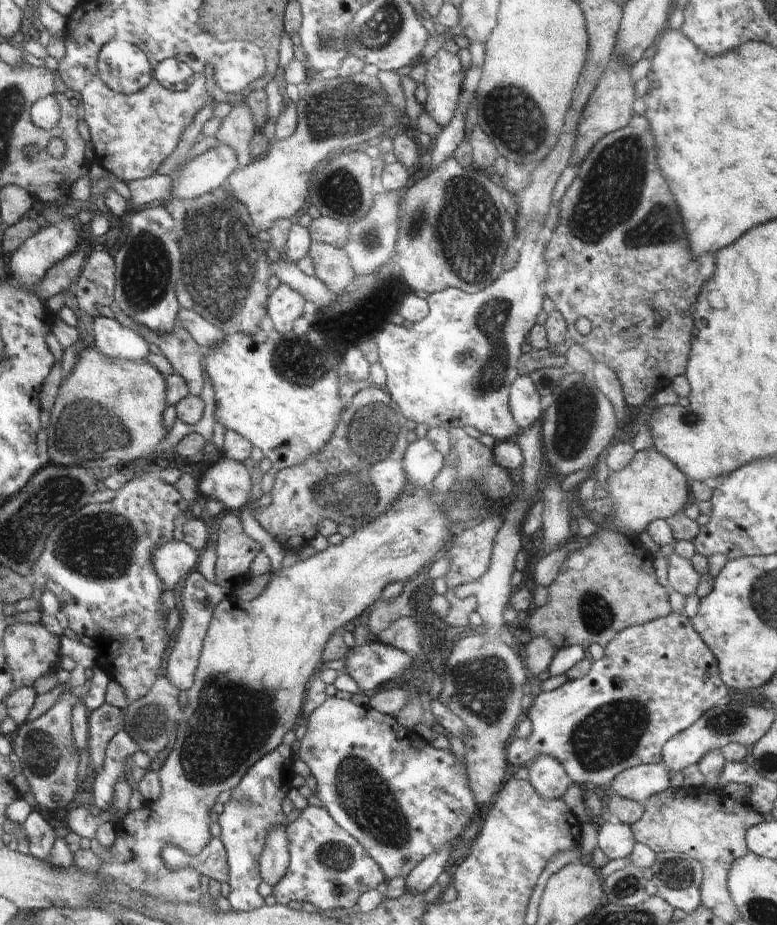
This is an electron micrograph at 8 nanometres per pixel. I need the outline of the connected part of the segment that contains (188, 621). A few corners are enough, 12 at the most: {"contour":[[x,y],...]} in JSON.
{"contour":[[200,570],[187,577],[168,678],[196,681],[206,636],[226,588]]}

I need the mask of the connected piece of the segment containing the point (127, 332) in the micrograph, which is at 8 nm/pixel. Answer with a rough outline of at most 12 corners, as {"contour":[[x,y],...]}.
{"contour":[[105,313],[94,321],[98,350],[110,360],[148,361],[139,331]]}

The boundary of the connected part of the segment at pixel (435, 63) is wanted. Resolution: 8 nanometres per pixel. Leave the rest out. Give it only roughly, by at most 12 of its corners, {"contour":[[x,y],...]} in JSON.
{"contour":[[458,53],[427,60],[423,109],[444,128],[461,98]]}

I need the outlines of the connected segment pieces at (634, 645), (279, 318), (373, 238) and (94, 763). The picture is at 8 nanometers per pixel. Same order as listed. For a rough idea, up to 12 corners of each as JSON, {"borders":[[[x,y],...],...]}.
{"borders":[[[684,612],[534,699],[514,769],[607,791],[728,694]],[[280,282],[269,298],[274,330],[288,333],[302,315],[304,296]],[[381,189],[369,216],[349,226],[343,250],[357,276],[394,250],[404,191]],[[106,702],[90,716],[90,766],[106,766],[112,740],[126,731],[124,709]]]}

